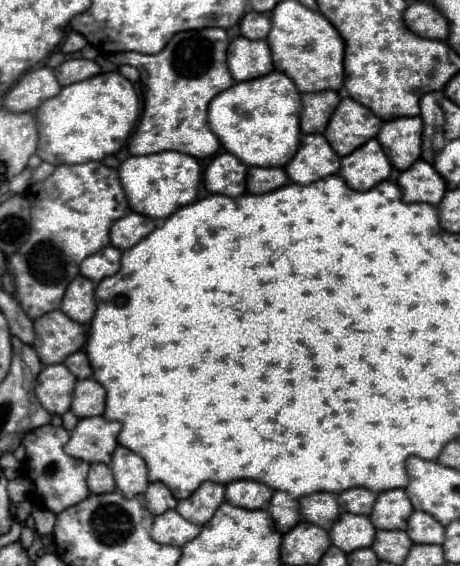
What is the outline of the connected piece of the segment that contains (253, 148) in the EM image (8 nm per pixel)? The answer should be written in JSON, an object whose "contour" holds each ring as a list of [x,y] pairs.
{"contour":[[[272,71],[260,79],[234,83],[230,89],[218,93],[208,105],[208,123],[223,149],[236,155],[244,165],[284,167],[292,159],[292,155],[296,155],[300,145],[300,111],[302,111],[302,101],[292,79],[288,79],[288,75],[280,71]]]}

